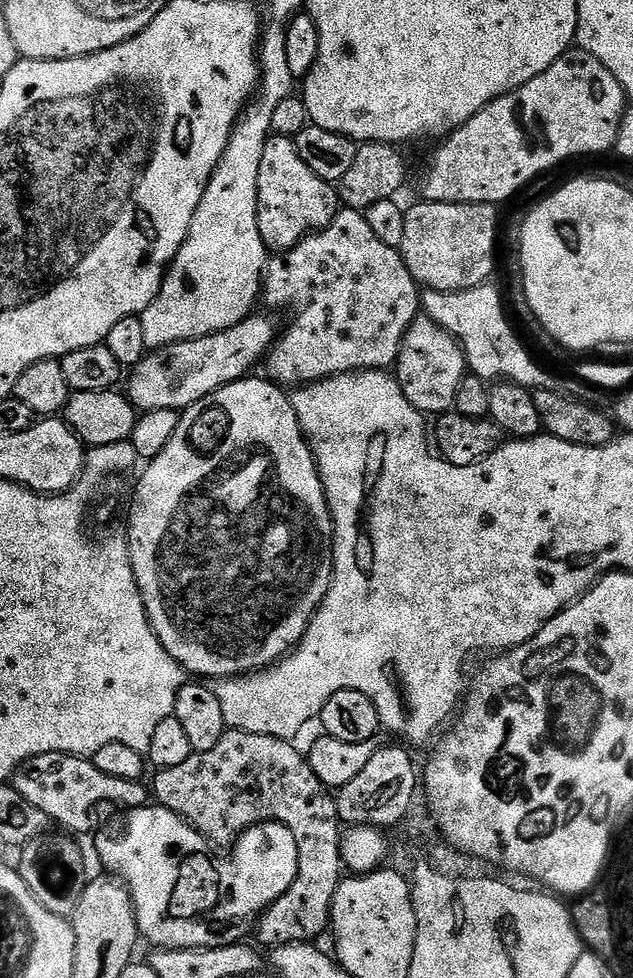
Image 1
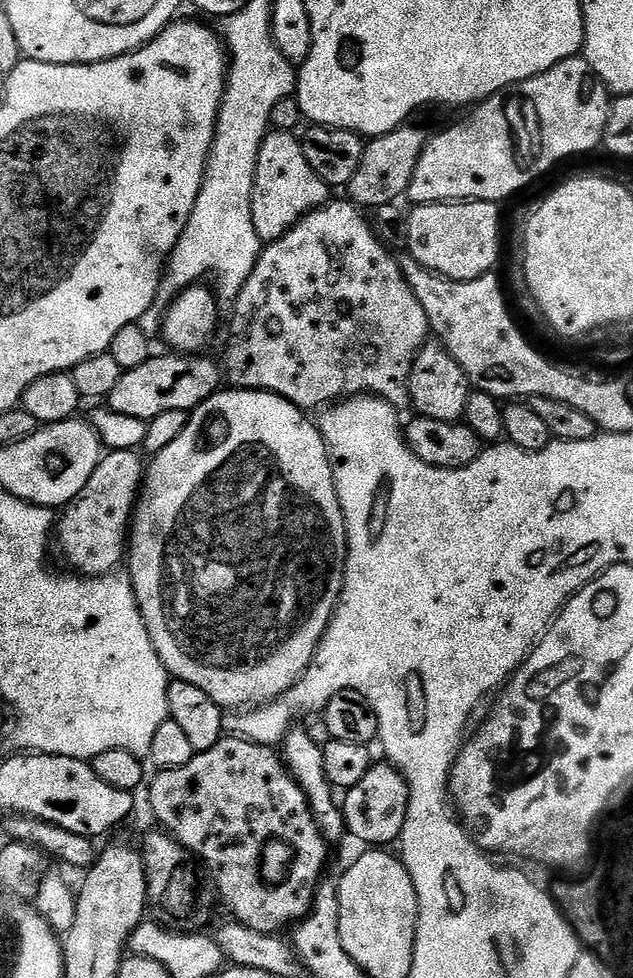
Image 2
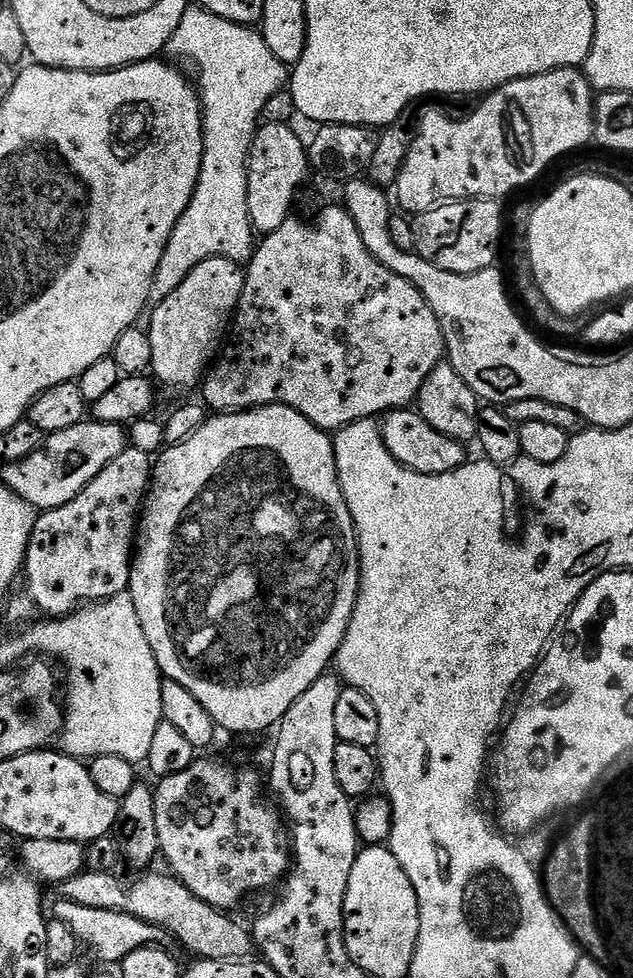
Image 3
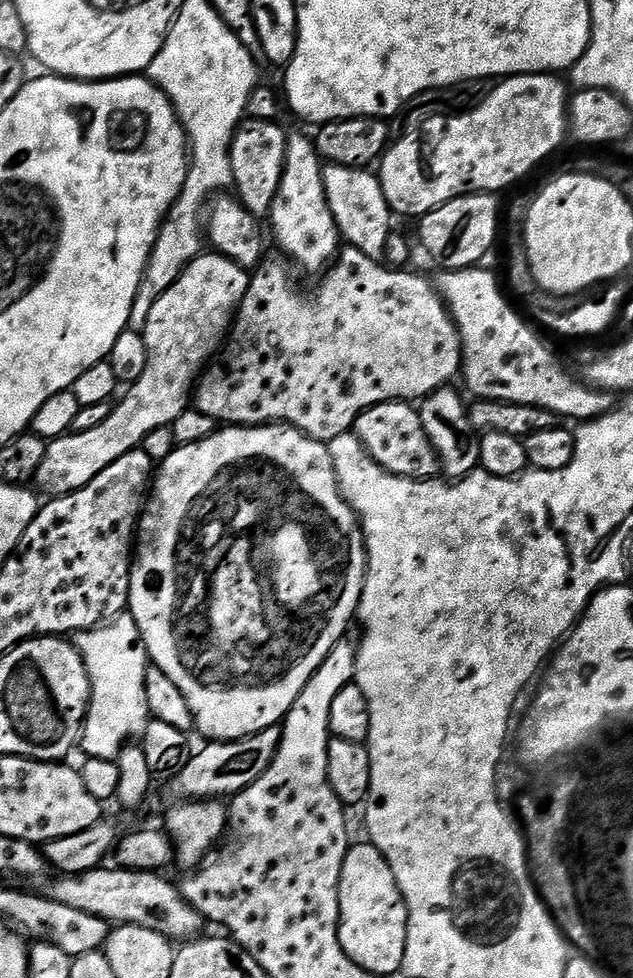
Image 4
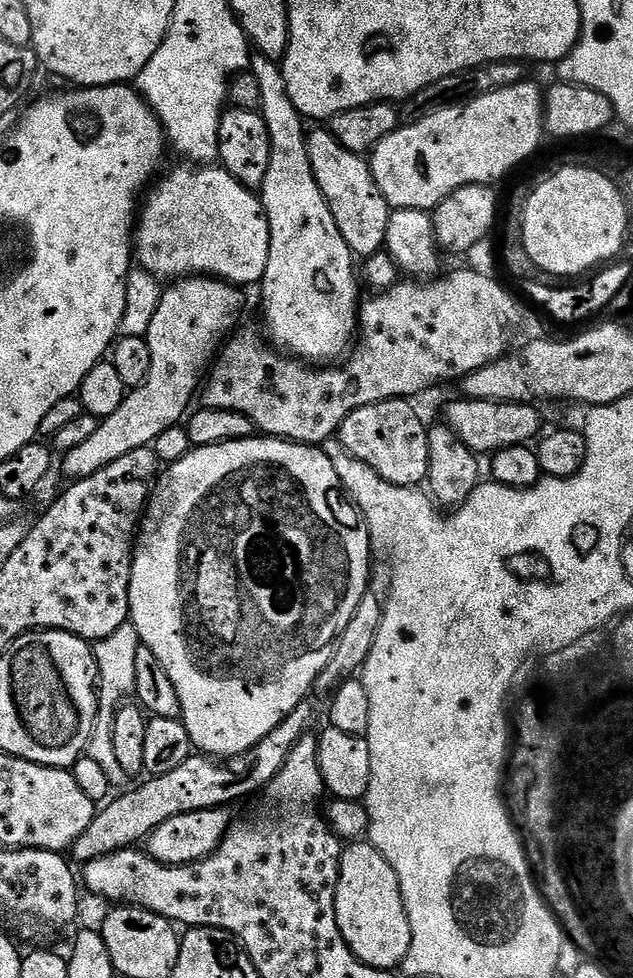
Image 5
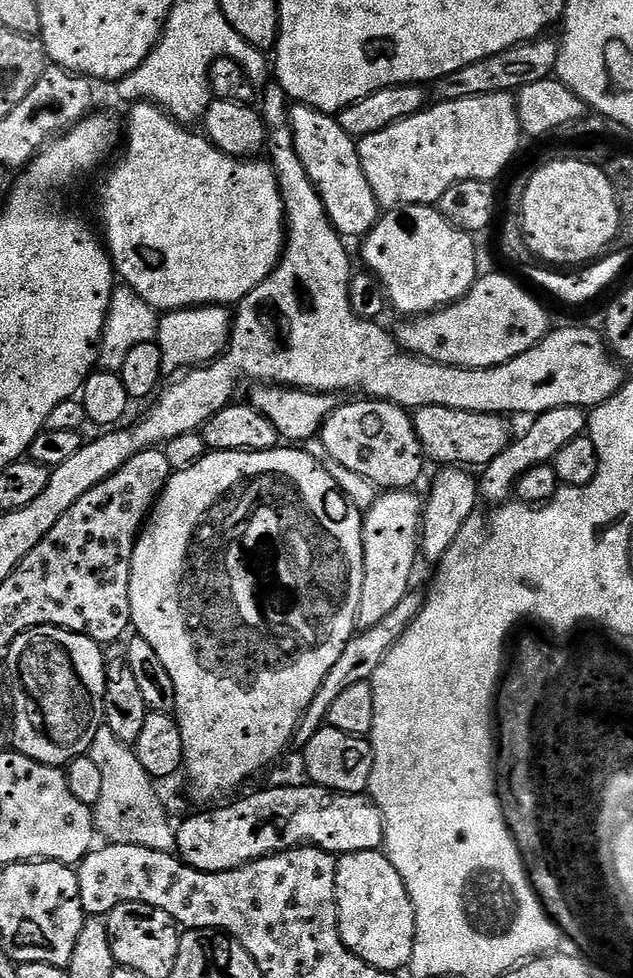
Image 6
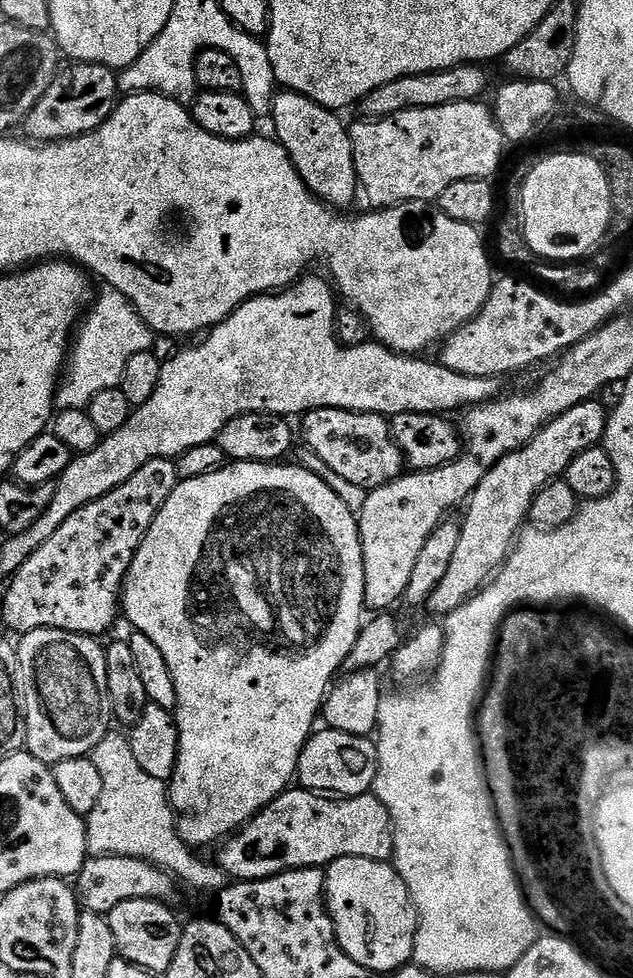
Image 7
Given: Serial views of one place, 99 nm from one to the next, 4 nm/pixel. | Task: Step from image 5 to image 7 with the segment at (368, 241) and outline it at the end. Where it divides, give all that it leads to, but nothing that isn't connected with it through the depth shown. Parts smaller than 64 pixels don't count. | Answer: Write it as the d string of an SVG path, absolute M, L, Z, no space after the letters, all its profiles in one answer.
M277 91L272 98L270 123L275 139L279 140L290 154L298 174L306 186L323 200L329 208L348 210L358 196L358 181L354 166L352 133L349 125L339 120L331 108L324 108L318 102L306 98L297 92Z

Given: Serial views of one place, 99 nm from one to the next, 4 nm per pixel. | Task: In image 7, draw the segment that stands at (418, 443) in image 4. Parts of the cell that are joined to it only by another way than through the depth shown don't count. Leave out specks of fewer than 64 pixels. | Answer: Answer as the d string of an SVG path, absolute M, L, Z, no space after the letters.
M319 408L305 412L302 417L304 440L309 450L338 479L363 490L381 488L406 472L404 454L391 434L389 421L389 417L381 416L378 412Z

